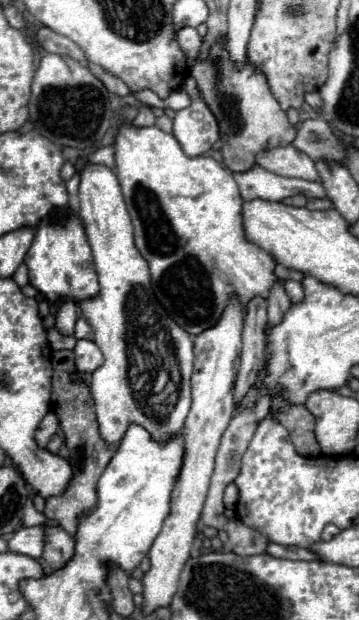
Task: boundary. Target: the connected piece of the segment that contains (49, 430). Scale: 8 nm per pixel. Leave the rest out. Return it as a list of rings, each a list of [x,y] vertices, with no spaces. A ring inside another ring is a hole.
[[[50,412],[44,416],[44,420],[40,422],[38,430],[36,430],[36,442],[40,448],[46,448],[48,440],[58,432],[58,418]]]

